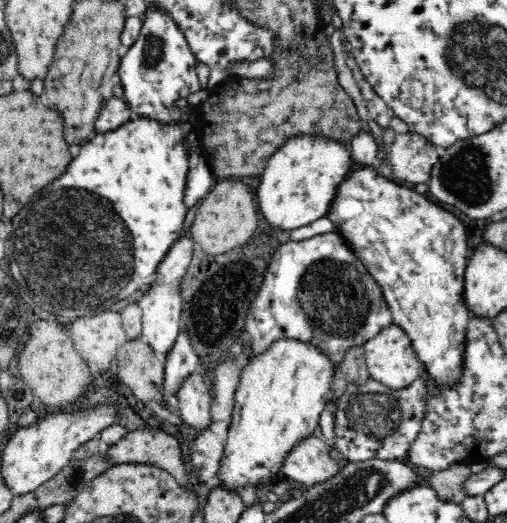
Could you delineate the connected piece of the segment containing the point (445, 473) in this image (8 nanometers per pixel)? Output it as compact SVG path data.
M455 462L445 470L434 471L429 478L429 483L441 499L462 504L465 497L469 495L465 485L471 474L470 466Z

